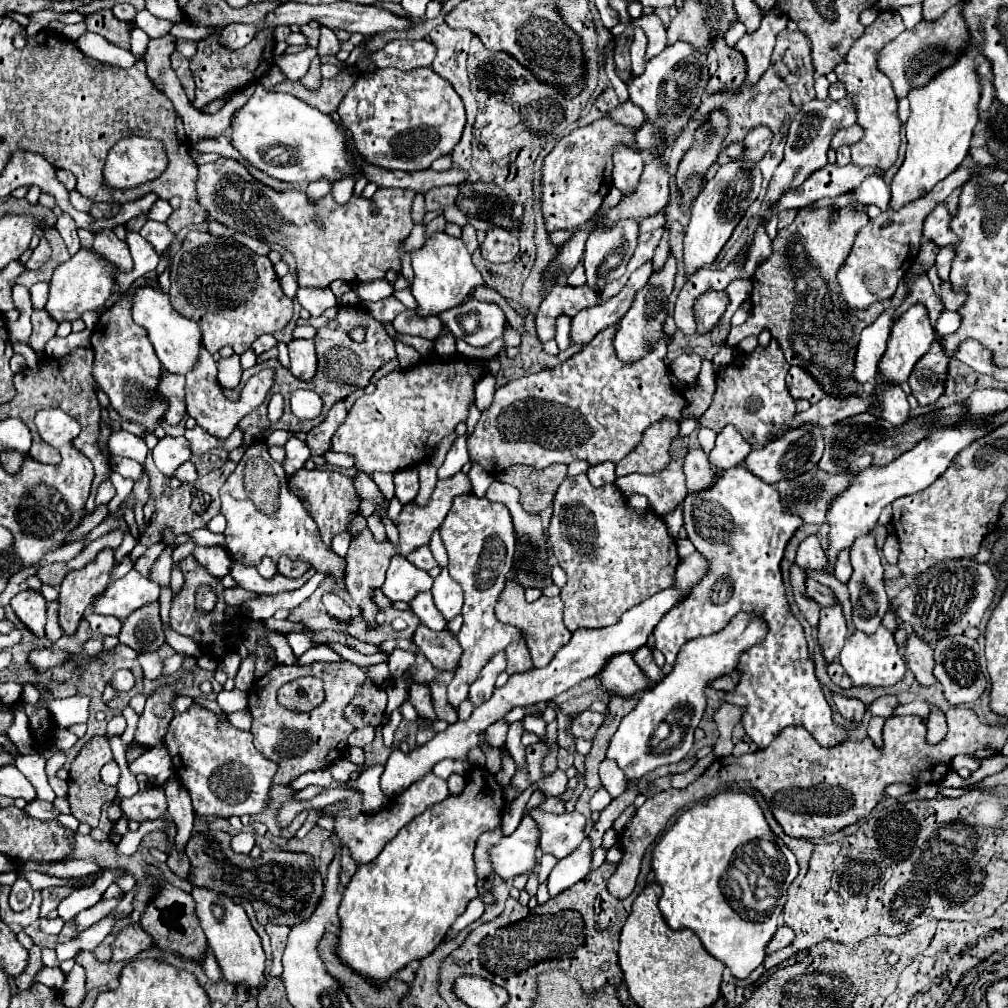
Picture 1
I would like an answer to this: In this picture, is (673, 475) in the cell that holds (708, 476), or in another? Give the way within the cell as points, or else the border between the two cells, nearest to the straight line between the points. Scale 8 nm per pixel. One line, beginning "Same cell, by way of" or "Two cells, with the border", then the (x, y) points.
Two cells, with the border (689, 449), (683, 466), (683, 470), (685, 473), (685, 484), (688, 488), (689, 493)

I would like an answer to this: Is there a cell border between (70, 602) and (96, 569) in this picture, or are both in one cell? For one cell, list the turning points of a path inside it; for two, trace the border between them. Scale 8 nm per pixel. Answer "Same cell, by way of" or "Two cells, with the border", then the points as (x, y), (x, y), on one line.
Same cell, by way of (83, 583)

